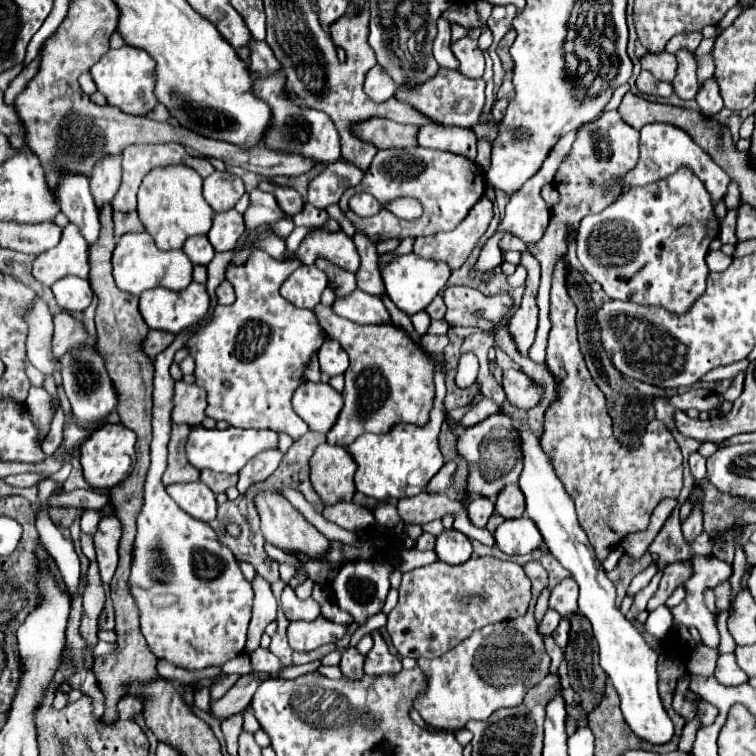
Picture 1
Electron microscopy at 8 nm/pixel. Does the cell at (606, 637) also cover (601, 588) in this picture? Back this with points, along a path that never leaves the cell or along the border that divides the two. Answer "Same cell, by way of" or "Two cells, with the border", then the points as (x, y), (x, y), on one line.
Same cell, by way of (602, 613)

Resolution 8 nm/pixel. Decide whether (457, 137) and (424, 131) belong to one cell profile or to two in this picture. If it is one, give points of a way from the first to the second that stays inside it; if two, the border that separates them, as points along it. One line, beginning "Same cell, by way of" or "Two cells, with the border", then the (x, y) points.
Same cell, by way of (426, 131)

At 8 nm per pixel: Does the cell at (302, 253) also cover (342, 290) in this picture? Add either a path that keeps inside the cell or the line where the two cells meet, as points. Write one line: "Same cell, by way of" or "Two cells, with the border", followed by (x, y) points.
Two cells, with the border (316, 265), (316, 261), (323, 259), (324, 261), (329, 261), (333, 264), (336, 264), (337, 266), (339, 266), (339, 268), (355, 273)

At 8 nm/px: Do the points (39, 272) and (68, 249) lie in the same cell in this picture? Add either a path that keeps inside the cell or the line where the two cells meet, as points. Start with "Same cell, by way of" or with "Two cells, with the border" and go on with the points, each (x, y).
Same cell, by way of (54, 266)

